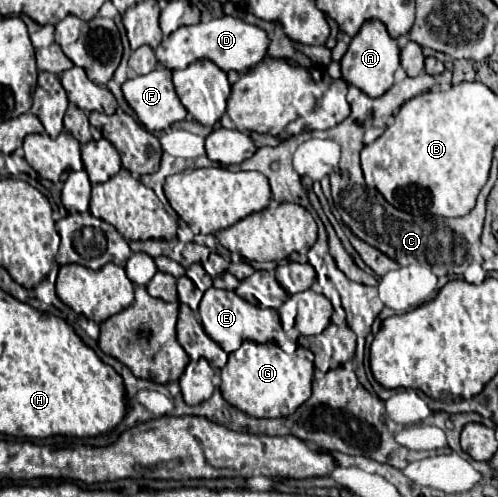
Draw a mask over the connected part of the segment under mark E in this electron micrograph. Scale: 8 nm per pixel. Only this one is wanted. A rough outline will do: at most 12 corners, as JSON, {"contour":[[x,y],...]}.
{"contour":[[209,288],[198,308],[227,354],[241,342],[287,340],[277,310]]}

